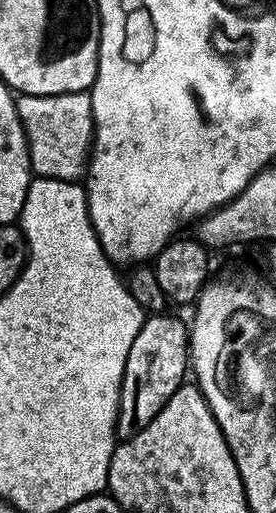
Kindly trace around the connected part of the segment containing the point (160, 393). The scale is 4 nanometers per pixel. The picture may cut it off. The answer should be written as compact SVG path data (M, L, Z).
M169 312L149 314L146 317L143 328L139 328L139 336L135 336L135 341L131 343L131 352L127 352L127 368L117 413L118 439L129 439L142 432L186 381L191 366L189 332L190 327L186 323L184 326L179 319L172 318Z

